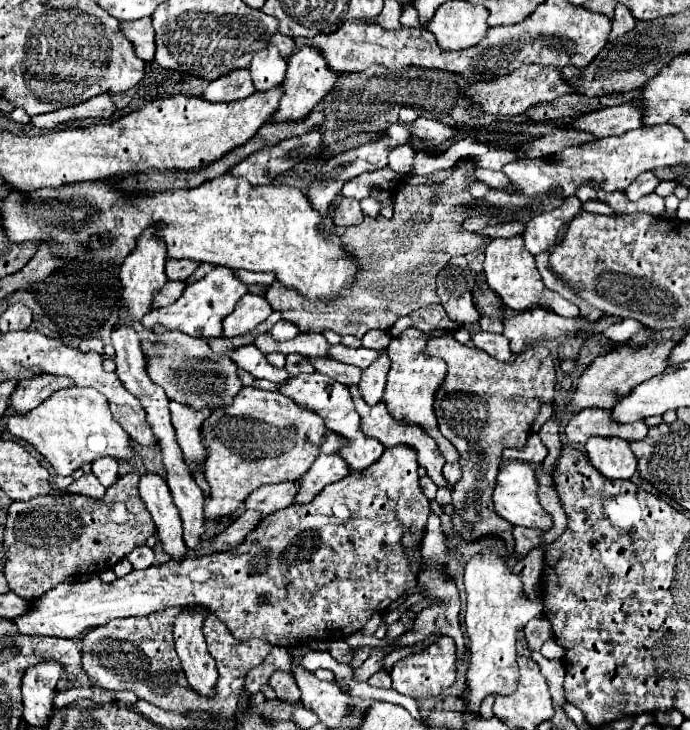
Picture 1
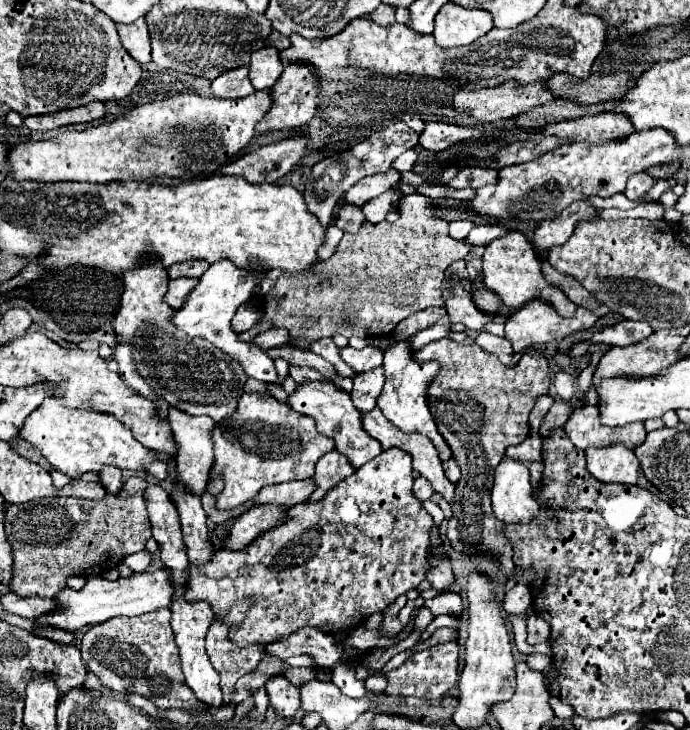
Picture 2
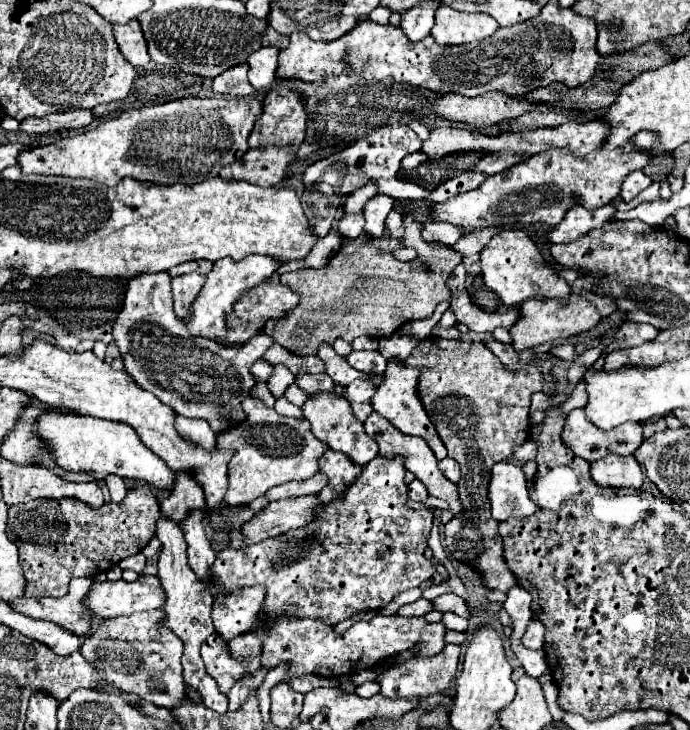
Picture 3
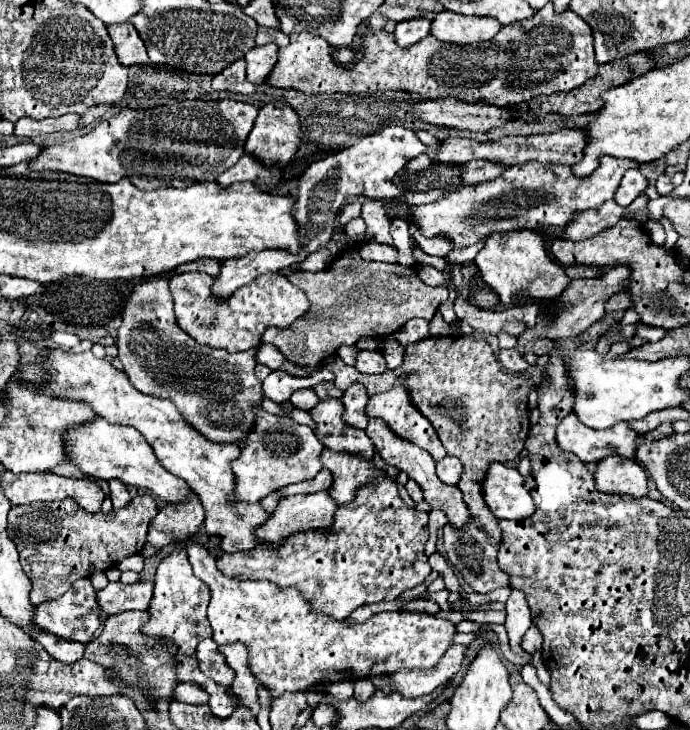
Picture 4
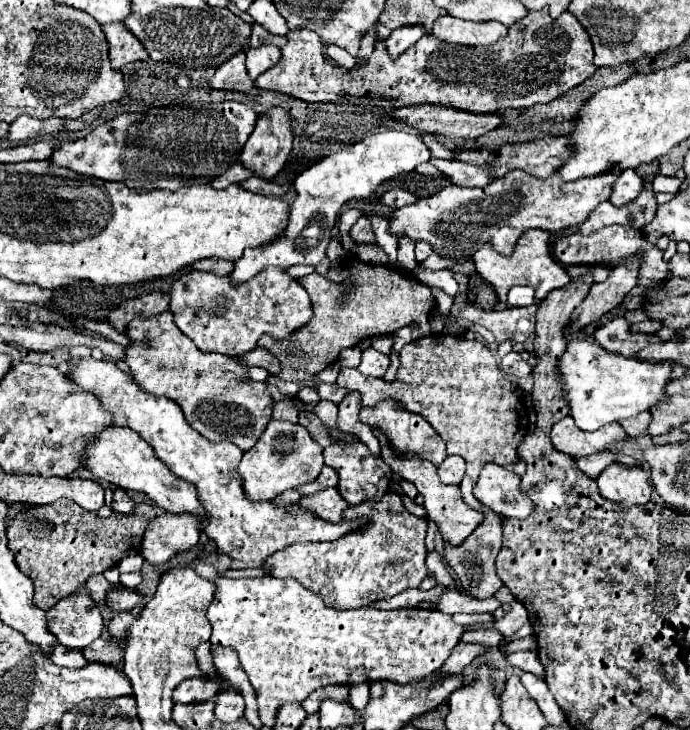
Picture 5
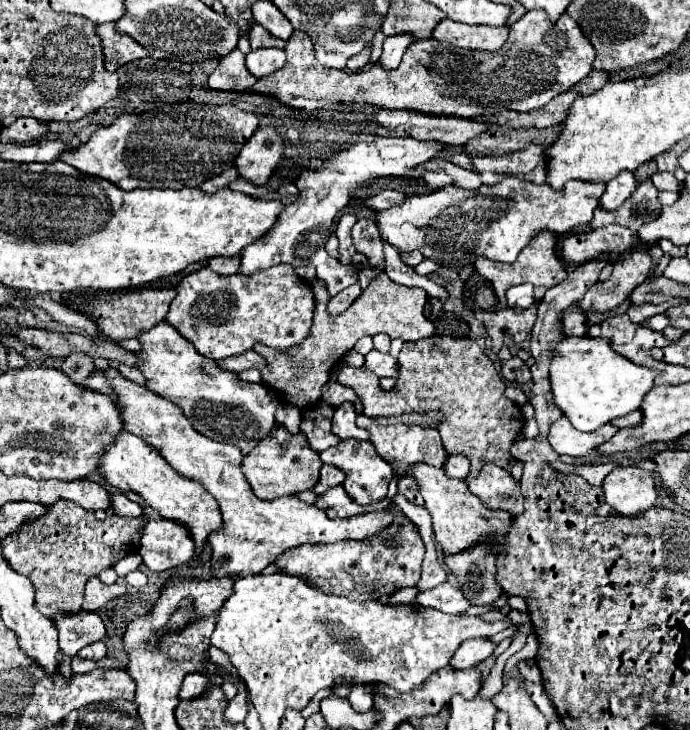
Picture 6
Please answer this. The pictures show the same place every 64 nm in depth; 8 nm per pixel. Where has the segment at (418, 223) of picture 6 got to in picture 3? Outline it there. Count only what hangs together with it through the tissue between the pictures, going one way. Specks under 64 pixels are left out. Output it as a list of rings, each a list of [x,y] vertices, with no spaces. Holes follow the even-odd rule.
[[[638,132],[632,138],[632,144],[638,146],[638,150],[624,152],[624,148],[614,148],[614,150],[600,148],[596,152],[590,152],[588,156],[572,156],[572,152],[564,152],[562,148],[552,148],[552,152],[542,152],[540,156],[532,156],[500,174],[494,174],[476,190],[458,194],[442,204],[436,204],[432,216],[434,220],[462,226],[464,234],[476,228],[488,228],[488,226],[504,228],[512,224],[536,224],[536,222],[544,222],[548,226],[560,224],[566,210],[574,204],[584,204],[586,208],[598,208],[608,204],[612,198],[620,194],[620,184],[624,182],[624,176],[628,176],[634,170],[642,170],[646,164],[650,164],[650,160],[656,158],[652,154],[652,144],[656,144],[656,132]]]

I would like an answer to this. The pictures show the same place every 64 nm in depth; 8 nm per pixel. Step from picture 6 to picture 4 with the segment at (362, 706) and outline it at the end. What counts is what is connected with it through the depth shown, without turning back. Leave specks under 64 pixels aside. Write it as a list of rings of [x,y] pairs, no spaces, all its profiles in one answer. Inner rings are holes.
[[[358,680],[354,686],[354,696],[360,702],[366,702],[372,696],[372,692],[376,692],[376,686],[370,680]]]

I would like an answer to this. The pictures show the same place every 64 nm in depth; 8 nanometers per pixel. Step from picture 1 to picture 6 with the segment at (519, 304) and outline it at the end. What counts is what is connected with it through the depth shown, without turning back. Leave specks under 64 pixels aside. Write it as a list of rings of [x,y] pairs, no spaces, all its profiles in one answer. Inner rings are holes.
[[[538,232],[530,242],[528,246],[520,252],[520,256],[516,258],[516,262],[512,264],[504,264],[504,262],[496,262],[496,260],[488,260],[486,256],[478,256],[476,262],[474,262],[474,268],[476,272],[490,280],[492,286],[494,286],[494,292],[498,296],[498,300],[504,300],[504,294],[510,286],[516,286],[516,284],[524,284],[524,282],[530,282],[534,286],[534,294],[536,294],[536,300],[540,302],[544,292],[560,282],[564,282],[568,278],[568,272],[564,268],[564,264],[560,262],[558,254],[556,254],[556,236],[552,232]]]

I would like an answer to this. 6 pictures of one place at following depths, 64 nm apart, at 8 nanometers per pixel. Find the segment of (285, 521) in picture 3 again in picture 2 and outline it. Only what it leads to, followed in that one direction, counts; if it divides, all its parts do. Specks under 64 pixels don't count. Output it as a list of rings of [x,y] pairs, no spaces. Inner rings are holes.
[[[254,506],[248,512],[244,512],[242,516],[236,518],[230,534],[224,538],[224,548],[228,550],[238,550],[248,546],[262,530],[274,526],[278,520],[284,518],[286,514],[286,506]]]

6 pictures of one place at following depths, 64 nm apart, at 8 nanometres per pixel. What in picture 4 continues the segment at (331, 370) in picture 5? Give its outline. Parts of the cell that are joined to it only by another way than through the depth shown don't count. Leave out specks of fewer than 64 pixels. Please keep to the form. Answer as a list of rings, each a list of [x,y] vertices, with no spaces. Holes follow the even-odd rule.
[[[320,368],[318,372],[314,372],[308,378],[298,378],[298,376],[292,376],[288,372],[274,370],[264,380],[262,388],[264,388],[264,394],[270,400],[274,400],[274,402],[286,402],[294,390],[298,390],[298,388],[312,388],[316,382],[322,382],[322,380],[333,381],[334,374],[328,368]]]

